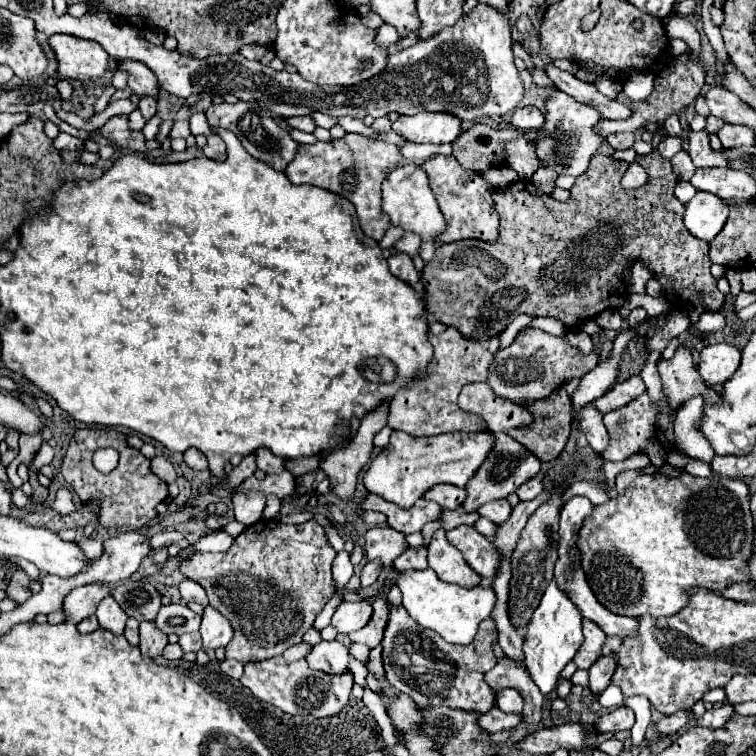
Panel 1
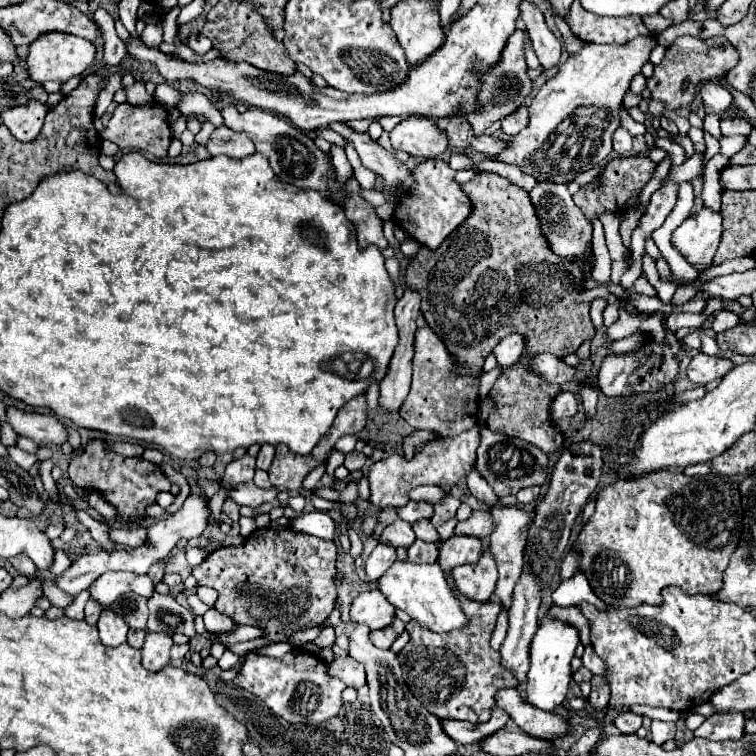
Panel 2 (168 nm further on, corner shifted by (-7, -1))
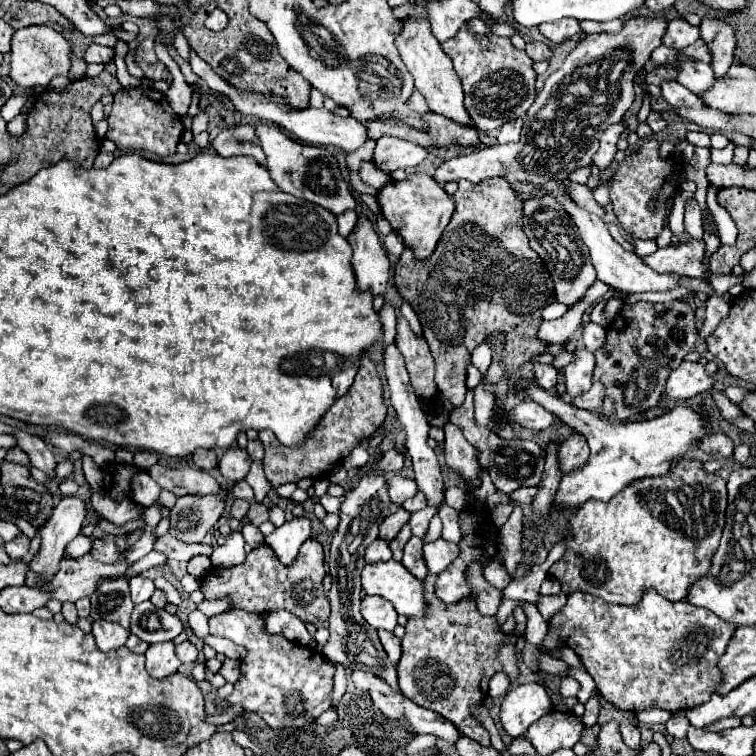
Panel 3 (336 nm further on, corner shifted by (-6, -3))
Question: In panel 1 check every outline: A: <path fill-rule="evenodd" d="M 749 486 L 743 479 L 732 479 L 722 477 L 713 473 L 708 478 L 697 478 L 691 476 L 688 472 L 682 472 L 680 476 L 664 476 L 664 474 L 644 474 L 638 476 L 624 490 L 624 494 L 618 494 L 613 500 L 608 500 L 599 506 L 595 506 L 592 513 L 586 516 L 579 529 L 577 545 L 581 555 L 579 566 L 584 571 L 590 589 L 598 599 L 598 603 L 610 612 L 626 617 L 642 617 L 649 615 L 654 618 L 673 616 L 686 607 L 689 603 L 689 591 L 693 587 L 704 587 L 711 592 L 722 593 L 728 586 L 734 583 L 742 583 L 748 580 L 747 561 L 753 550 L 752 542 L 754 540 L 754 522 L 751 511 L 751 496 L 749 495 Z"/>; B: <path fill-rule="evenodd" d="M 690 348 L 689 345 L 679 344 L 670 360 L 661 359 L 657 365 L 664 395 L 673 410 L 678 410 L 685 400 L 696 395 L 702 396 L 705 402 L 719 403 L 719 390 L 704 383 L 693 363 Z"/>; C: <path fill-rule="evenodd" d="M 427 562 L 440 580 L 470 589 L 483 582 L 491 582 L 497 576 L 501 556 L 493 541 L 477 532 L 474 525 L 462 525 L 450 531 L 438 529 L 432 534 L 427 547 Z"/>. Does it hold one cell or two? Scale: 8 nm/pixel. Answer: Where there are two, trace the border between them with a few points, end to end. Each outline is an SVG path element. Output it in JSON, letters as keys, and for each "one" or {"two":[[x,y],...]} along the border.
{"A":"one","B":"one","C":{"two":[[446,530],[445,537],[484,581]]}}

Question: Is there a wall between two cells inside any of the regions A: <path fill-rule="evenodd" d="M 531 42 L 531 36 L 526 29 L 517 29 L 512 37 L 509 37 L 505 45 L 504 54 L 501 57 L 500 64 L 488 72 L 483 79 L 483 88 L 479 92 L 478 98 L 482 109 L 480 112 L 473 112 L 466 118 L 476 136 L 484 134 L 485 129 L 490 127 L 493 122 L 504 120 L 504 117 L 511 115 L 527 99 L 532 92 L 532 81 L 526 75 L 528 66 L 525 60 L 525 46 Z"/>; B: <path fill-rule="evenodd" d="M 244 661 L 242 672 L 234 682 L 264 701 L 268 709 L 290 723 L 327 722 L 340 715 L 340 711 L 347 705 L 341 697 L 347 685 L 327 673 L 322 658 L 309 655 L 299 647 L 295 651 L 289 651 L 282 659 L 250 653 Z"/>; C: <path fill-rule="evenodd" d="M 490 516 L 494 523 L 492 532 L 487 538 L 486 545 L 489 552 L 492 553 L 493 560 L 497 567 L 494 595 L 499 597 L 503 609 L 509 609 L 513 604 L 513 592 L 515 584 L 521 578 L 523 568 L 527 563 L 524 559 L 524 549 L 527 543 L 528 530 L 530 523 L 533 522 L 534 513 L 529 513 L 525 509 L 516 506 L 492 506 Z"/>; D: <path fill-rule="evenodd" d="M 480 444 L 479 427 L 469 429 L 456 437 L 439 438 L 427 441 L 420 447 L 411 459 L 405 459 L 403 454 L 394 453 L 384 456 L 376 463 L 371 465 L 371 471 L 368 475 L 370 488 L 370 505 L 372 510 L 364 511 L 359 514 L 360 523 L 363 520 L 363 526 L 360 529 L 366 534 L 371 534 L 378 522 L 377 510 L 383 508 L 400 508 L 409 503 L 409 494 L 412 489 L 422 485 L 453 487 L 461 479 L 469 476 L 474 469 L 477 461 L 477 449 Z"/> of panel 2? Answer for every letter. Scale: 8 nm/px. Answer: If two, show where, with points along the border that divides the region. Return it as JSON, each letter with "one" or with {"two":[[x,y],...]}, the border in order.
{"A":"one","B":"one","C":"one","D":"one"}

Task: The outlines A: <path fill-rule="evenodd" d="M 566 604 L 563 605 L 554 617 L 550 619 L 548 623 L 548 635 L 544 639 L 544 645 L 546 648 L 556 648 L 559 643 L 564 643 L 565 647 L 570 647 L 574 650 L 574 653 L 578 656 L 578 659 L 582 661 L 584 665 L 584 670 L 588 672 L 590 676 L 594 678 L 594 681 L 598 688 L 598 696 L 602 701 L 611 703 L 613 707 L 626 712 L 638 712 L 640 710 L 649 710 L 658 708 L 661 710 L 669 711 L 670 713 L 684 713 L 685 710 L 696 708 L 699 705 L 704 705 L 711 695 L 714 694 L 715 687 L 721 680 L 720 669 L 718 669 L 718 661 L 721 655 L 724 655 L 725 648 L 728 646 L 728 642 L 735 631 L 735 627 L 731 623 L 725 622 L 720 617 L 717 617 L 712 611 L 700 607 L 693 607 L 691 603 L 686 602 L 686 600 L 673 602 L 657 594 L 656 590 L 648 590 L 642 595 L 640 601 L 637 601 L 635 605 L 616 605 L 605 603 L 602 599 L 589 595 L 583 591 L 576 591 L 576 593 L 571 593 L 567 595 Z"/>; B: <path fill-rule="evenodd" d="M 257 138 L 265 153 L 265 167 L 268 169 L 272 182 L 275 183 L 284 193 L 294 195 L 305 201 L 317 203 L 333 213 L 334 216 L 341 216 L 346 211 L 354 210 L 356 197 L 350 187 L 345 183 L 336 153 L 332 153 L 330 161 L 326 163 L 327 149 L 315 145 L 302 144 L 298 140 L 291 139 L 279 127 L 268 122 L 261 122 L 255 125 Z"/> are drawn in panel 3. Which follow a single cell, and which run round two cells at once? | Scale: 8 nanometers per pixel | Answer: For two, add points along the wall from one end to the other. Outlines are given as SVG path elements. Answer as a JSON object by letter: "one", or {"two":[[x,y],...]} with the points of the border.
{"A":"one","B":"one"}

